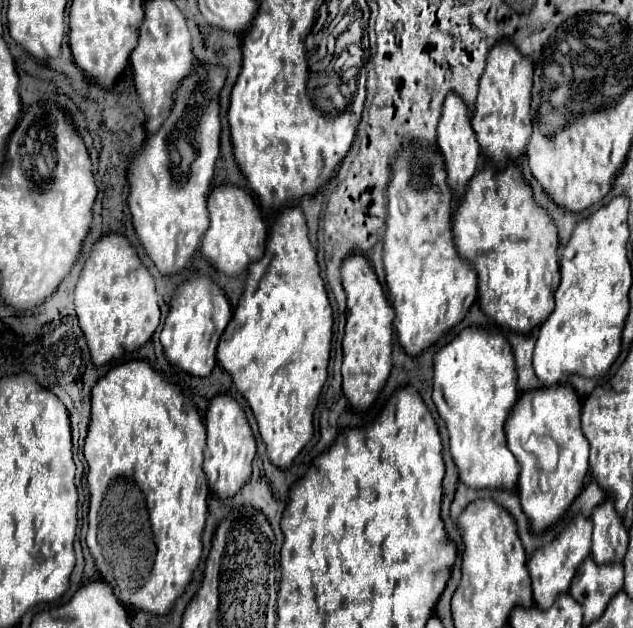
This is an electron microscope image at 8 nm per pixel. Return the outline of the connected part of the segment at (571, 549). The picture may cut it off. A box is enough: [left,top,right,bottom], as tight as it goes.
[526,513,592,609]

